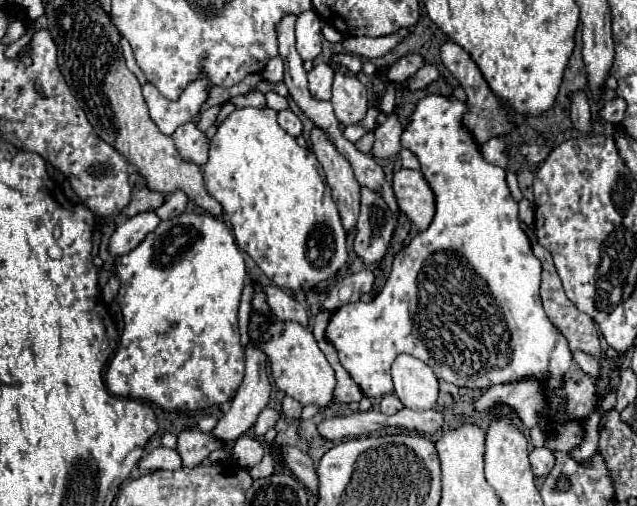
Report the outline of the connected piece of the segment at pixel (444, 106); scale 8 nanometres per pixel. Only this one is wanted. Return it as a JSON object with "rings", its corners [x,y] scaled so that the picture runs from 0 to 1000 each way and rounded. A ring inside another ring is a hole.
{"rings":[[[670,188],[664,196],[655,200],[651,219],[642,235],[639,255],[630,267],[630,287],[636,294],[642,294],[661,322],[661,342],[670,354],[680,385],[683,385],[683,429],[673,445],[670,457],[661,457],[651,472],[645,472],[645,480],[620,504],[617,516],[617,532],[614,543],[601,567],[601,575],[589,587],[589,595],[582,599],[545,599],[538,607],[532,607],[510,654],[510,670],[526,686],[526,694],[532,698],[532,717],[542,725],[542,733],[551,741],[551,749],[564,761],[564,769],[570,773],[573,785],[601,785],[608,777],[617,773],[617,757],[614,757],[614,721],[617,713],[630,702],[648,702],[655,709],[661,709],[664,717],[670,717],[680,737],[689,749],[699,749],[717,765],[733,765],[733,769],[761,769],[761,765],[774,765],[780,757],[796,757],[796,753],[812,753],[821,749],[827,741],[849,741],[856,733],[862,733],[862,816],[874,812],[878,800],[884,800],[884,773],[878,773],[878,765],[884,761],[884,741],[893,733],[896,725],[896,694],[890,686],[887,666],[862,638],[852,607],[849,607],[849,587],[846,587],[846,559],[849,559],[849,516],[837,504],[834,496],[834,480],[824,464],[824,457],[815,445],[815,429],[812,429],[812,401],[805,397],[796,362],[793,362],[793,334],[771,326],[758,314],[752,287],[746,283],[746,275],[739,271],[739,263],[733,263],[733,255],[727,251],[727,227],[733,223],[733,208],[714,192],[695,192],[695,188]]]}

